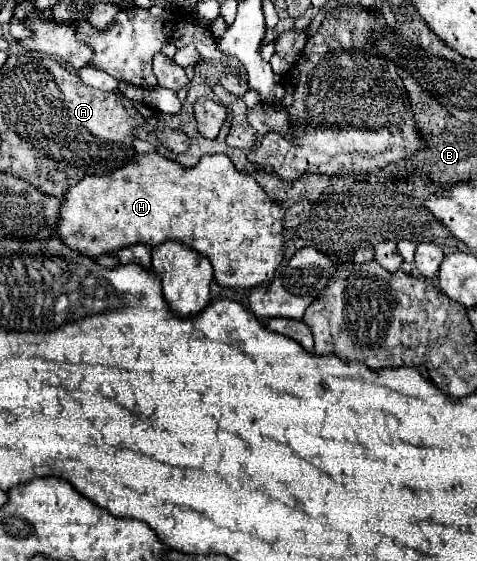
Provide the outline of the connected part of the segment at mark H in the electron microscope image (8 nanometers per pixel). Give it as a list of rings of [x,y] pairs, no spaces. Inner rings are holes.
[[[146,152],[136,154],[134,160],[106,176],[88,174],[78,184],[70,186],[62,198],[56,236],[68,248],[92,260],[134,244],[148,244],[156,248],[166,240],[176,240],[212,262],[214,278],[220,286],[242,290],[268,282],[282,262],[282,218],[282,208],[264,194],[252,176],[240,174],[226,154],[206,154],[196,166],[184,168],[156,152]]]

